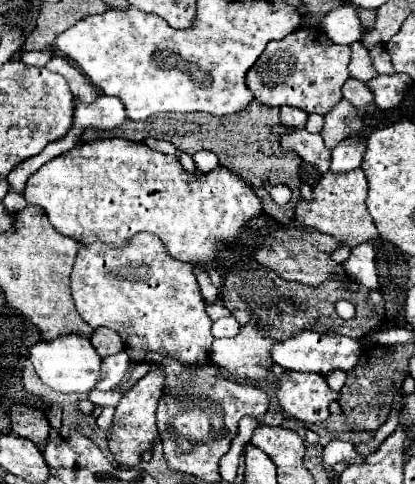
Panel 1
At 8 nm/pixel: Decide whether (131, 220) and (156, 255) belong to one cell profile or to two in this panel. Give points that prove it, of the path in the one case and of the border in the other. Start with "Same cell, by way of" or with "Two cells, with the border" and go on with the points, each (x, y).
Two cells, with the border (81, 244), (100, 242), (111, 246), (124, 246), (138, 233), (146, 232), (162, 240), (168, 255), (180, 261), (191, 263), (193, 266)

